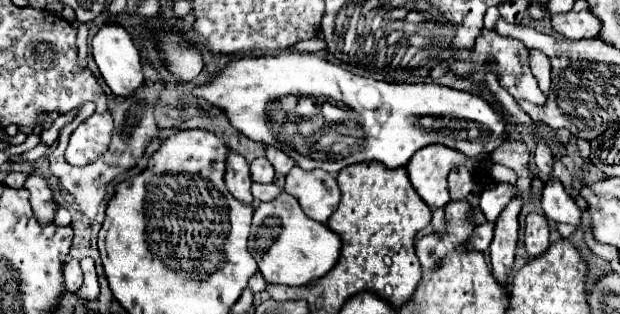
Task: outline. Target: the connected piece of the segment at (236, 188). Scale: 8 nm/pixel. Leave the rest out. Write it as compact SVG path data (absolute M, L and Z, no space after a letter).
M228 153L228 159L226 159L226 187L228 191L238 199L242 201L244 205L256 205L252 193L250 193L250 185L252 185L252 179L250 179L250 171L248 171L248 161L240 155L240 153Z

